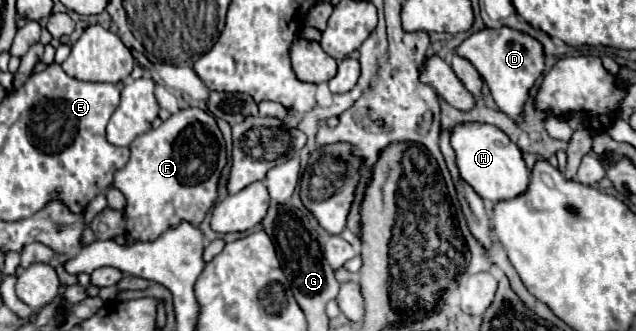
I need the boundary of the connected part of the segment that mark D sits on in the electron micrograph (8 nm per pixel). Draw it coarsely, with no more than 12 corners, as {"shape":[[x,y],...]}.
{"shape":[[484,28],[456,48],[514,122],[544,72],[542,44]]}

